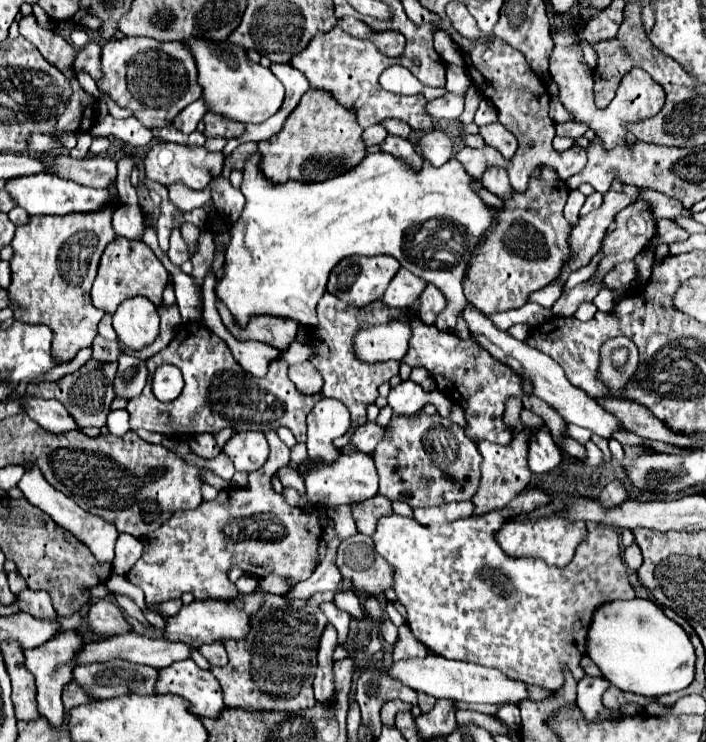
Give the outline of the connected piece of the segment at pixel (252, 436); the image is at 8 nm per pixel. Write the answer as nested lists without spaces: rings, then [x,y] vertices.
[[[239,431],[235,433],[223,453],[233,461],[237,471],[257,471],[269,457],[269,445],[261,431]]]

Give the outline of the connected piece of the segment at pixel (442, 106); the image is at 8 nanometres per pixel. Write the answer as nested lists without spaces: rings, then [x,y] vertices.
[[[447,93],[435,101],[427,103],[427,113],[437,121],[437,119],[459,119],[459,115],[463,113],[463,103],[465,97],[463,95],[453,95]]]

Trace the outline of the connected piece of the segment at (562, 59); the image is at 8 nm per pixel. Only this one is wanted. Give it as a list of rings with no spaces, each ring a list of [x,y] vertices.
[[[575,27],[569,29],[561,29],[561,31],[553,31],[551,33],[555,47],[553,47],[553,55],[551,55],[551,65],[549,65],[549,73],[551,79],[557,83],[557,97],[563,103],[563,107],[571,113],[575,123],[585,123],[595,137],[599,137],[603,141],[603,147],[607,151],[615,149],[619,143],[635,143],[635,137],[629,133],[627,125],[643,121],[645,117],[653,117],[657,111],[661,111],[663,103],[665,103],[665,91],[659,83],[653,81],[653,77],[643,71],[643,69],[631,69],[627,73],[616,92],[616,95],[609,107],[599,109],[594,103],[594,79],[593,72],[583,61],[581,49],[579,45],[579,37],[575,35]]]

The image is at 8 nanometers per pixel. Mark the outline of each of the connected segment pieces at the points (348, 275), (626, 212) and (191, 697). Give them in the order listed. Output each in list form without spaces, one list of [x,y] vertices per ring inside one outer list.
[[[391,255],[343,259],[329,275],[329,291],[355,307],[363,307],[383,297],[399,267]]]
[[[633,201],[629,207],[625,207],[623,211],[617,213],[615,221],[617,221],[617,229],[613,233],[605,235],[605,239],[601,243],[603,259],[599,261],[595,275],[585,281],[589,285],[603,283],[605,275],[615,265],[633,261],[655,235],[655,219],[653,219],[649,207],[645,207],[645,203]]]
[[[193,659],[175,661],[169,667],[157,669],[155,691],[183,697],[189,701],[189,709],[203,717],[219,717],[225,707],[217,679]]]

